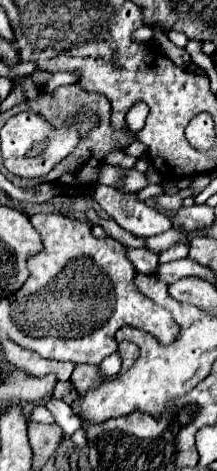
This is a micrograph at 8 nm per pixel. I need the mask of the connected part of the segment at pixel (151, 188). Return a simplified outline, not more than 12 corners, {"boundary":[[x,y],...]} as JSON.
{"boundary":[[151,184],[136,192],[137,200],[164,194],[160,184]]}

